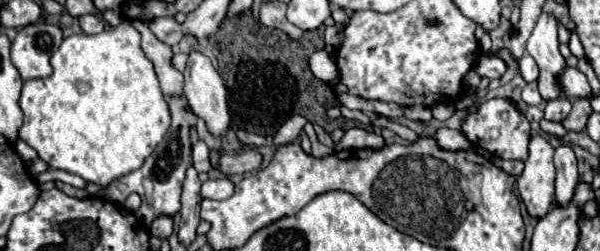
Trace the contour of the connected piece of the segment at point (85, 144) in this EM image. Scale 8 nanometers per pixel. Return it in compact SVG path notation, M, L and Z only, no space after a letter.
M121 21L115 29L97 35L83 33L65 37L61 47L51 55L53 73L47 79L29 79L23 83L19 105L25 119L19 129L19 139L33 147L53 169L79 175L87 183L107 185L139 169L159 141L163 141L171 125L169 107L161 95L155 69L139 43L139 31L129 21Z

